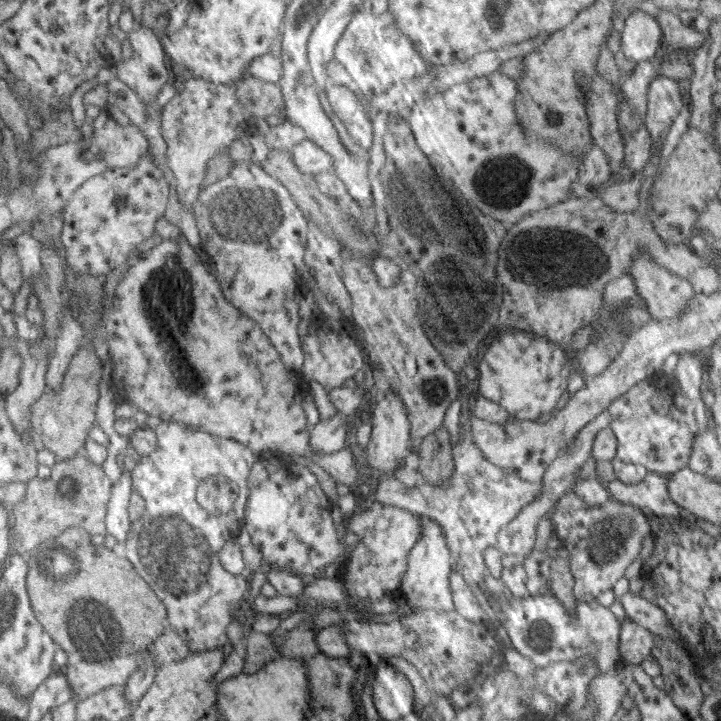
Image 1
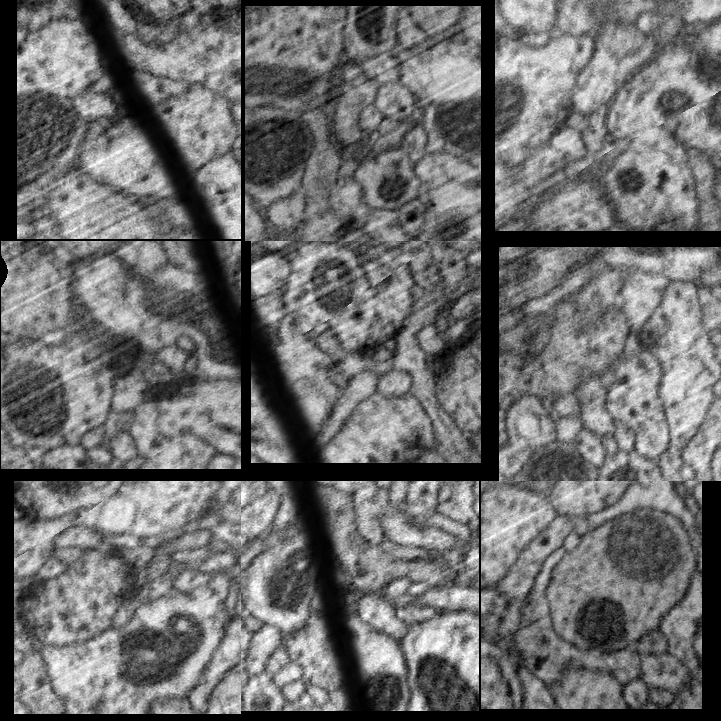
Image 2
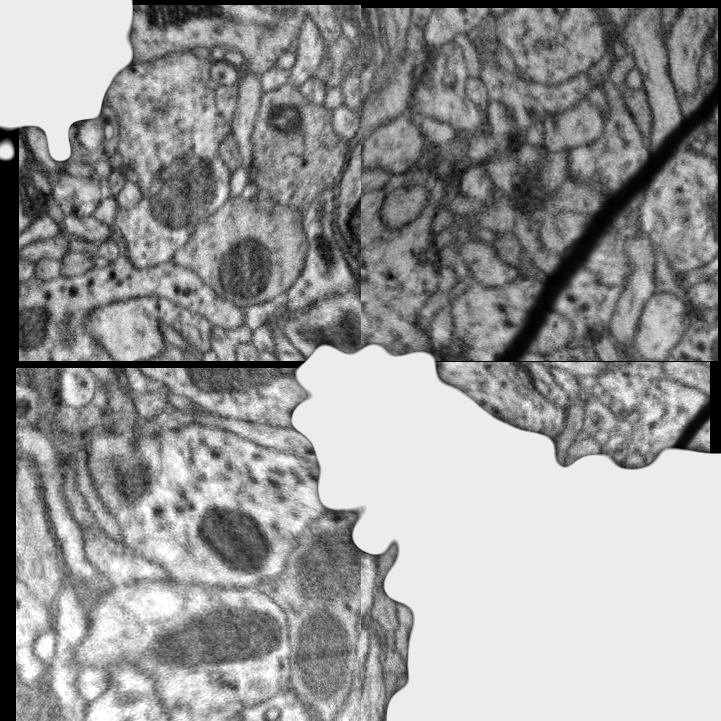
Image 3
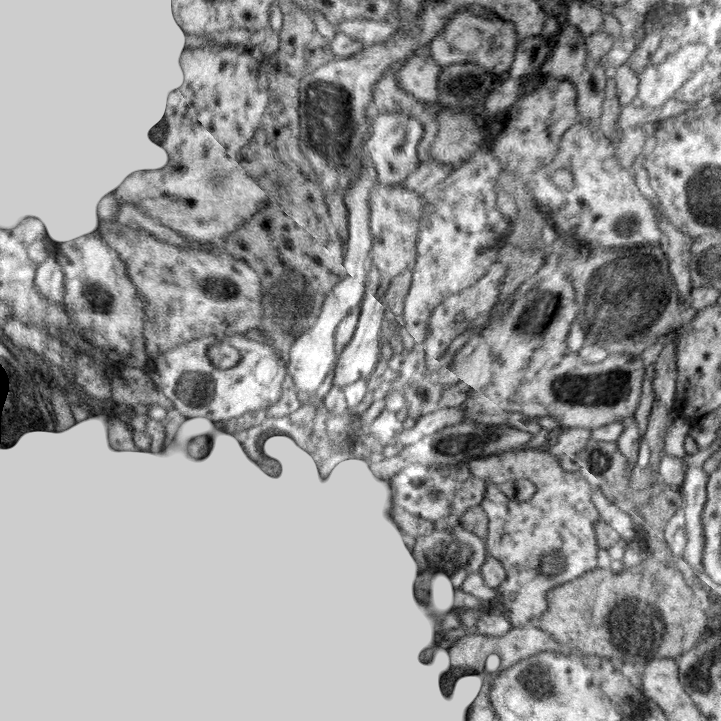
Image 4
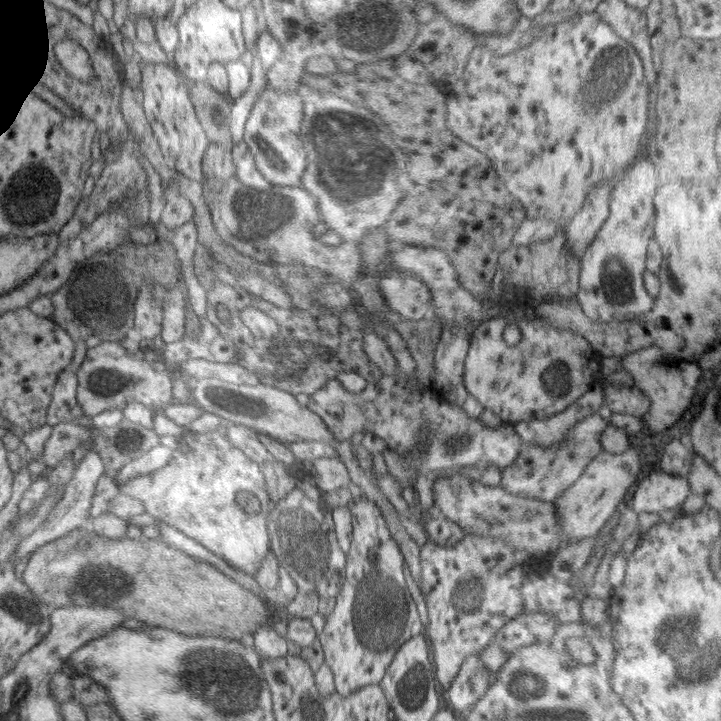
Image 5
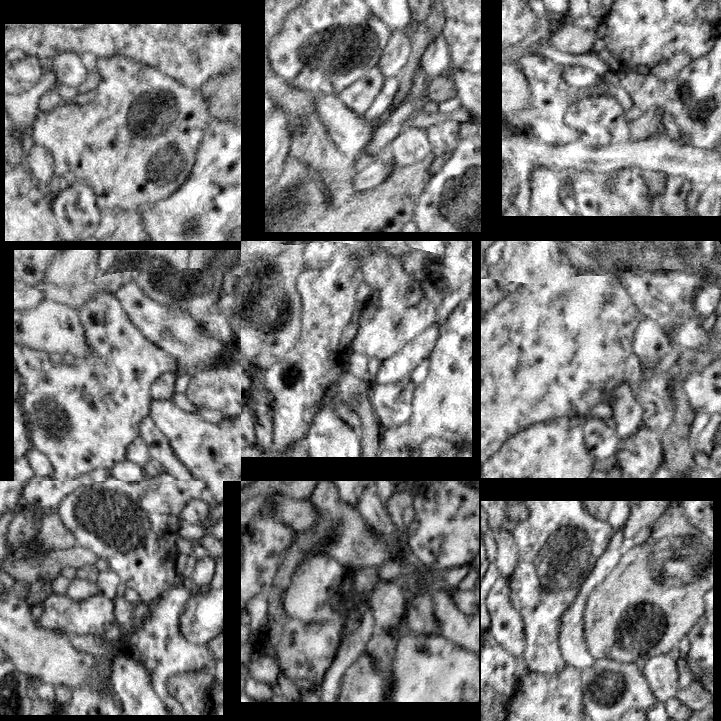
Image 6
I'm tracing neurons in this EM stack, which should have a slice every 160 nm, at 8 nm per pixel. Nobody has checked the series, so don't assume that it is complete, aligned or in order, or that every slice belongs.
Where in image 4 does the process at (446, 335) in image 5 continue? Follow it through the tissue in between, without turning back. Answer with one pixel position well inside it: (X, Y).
(290, 403)

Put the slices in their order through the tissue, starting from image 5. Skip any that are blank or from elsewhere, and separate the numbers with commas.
5, 4, 3, 1, 6, 2

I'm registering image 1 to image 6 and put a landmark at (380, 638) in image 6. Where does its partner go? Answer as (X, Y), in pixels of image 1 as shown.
(364, 645)

